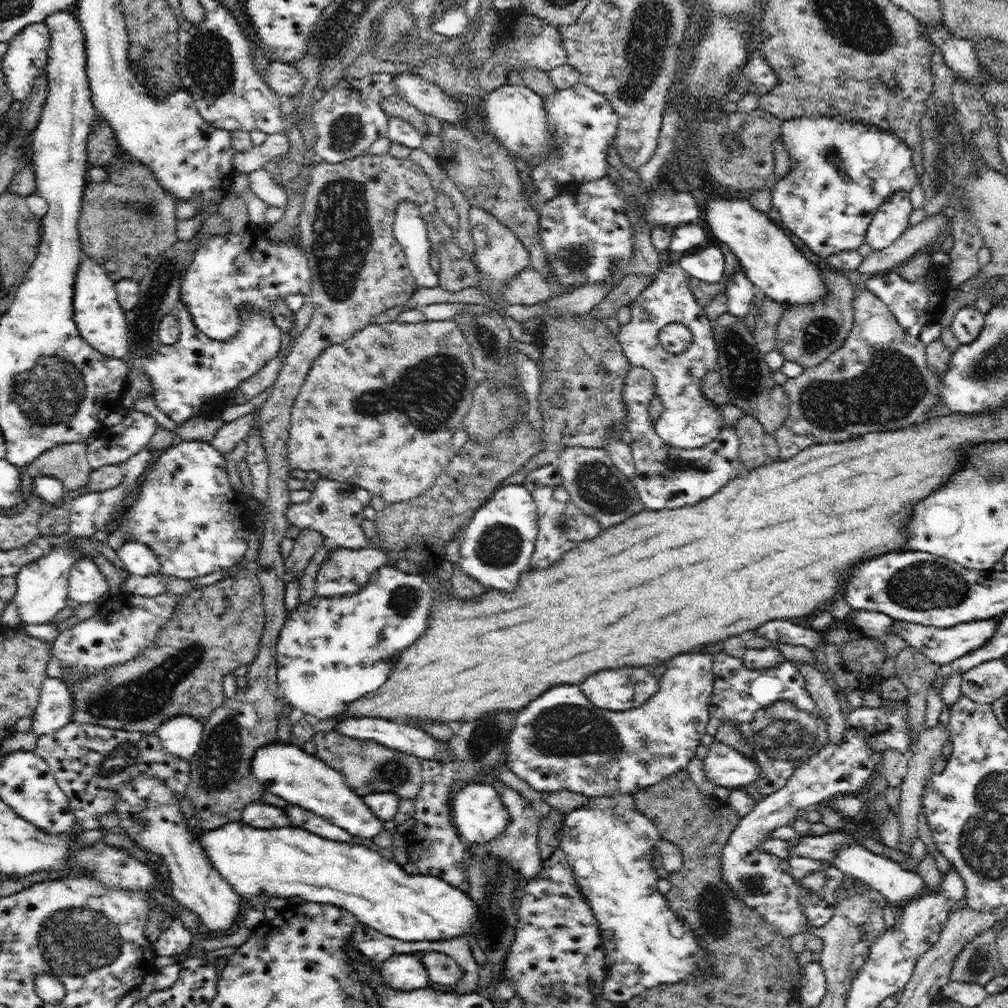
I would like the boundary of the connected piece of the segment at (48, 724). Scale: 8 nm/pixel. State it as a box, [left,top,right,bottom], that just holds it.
[30,677,72,736]

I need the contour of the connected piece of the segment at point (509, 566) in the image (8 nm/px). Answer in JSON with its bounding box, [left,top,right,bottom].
[458,484,537,590]

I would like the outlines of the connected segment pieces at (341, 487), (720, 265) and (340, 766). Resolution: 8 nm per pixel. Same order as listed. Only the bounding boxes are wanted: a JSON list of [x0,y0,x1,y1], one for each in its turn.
[[286,479,369,550],[678,244,724,283],[311,732,422,800]]

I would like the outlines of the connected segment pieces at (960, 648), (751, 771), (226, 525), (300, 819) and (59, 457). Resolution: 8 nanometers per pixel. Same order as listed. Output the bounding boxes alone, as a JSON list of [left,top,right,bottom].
[[890,618,999,665],[702,740,760,790],[108,440,255,580],[284,804,362,843],[27,441,93,490]]

